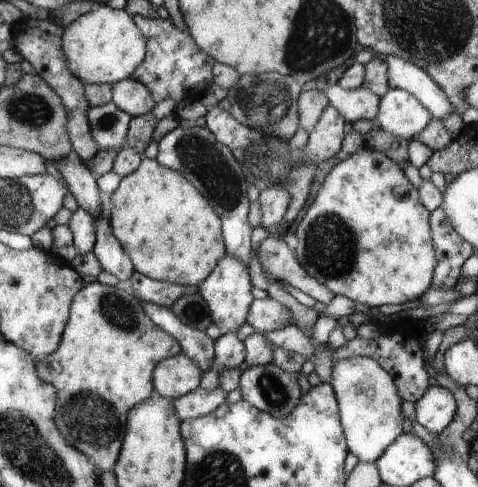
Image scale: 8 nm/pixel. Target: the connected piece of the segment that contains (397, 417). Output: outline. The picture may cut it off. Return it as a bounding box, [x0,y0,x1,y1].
[332,356,402,462]

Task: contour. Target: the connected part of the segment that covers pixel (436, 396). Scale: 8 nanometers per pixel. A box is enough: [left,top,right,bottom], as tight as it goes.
[414,387,457,436]

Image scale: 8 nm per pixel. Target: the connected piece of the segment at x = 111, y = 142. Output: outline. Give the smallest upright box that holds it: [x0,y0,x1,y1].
[90,101,132,150]

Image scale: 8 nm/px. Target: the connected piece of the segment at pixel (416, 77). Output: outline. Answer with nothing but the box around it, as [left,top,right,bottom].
[384,55,454,119]

